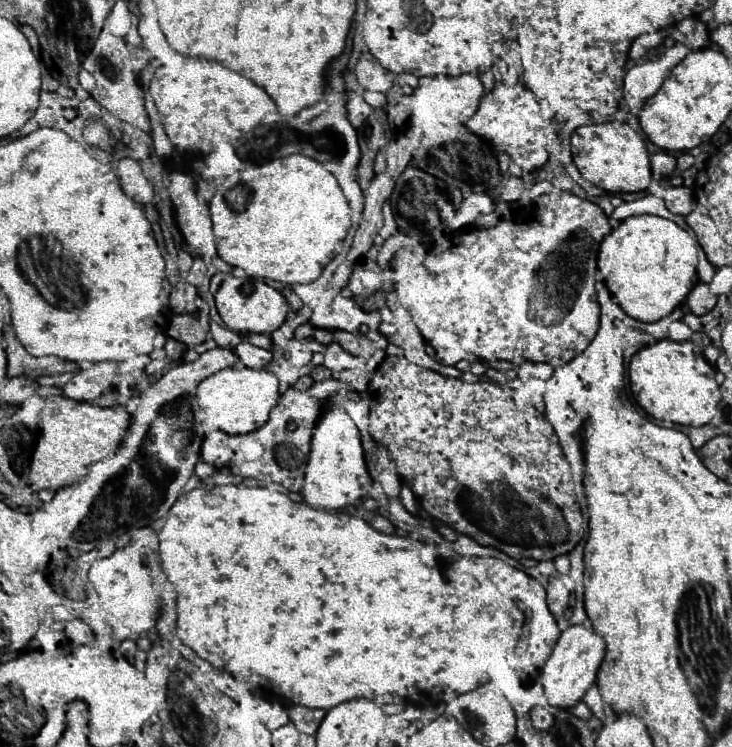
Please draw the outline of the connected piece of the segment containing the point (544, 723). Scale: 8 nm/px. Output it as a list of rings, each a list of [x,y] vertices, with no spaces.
[[[534,706],[534,708],[530,710],[530,720],[532,720],[532,724],[534,724],[536,728],[544,730],[544,728],[548,728],[548,726],[552,724],[552,714],[550,714],[546,708],[542,708],[542,706]]]

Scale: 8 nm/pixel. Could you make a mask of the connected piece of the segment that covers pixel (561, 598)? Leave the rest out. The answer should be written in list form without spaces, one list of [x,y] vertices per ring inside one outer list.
[[[552,578],[548,588],[546,588],[546,598],[548,598],[548,608],[554,612],[554,614],[560,614],[568,602],[568,588],[564,588],[564,584],[560,582],[560,578]]]

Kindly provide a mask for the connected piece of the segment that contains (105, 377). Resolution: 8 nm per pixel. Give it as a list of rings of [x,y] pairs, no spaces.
[[[114,362],[92,364],[90,368],[76,372],[72,380],[62,388],[62,394],[78,402],[94,402],[110,388],[116,374],[118,372]]]

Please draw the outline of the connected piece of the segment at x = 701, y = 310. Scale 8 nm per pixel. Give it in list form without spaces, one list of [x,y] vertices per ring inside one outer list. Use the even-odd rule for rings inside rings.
[[[704,282],[696,284],[694,290],[692,290],[690,296],[688,296],[688,308],[690,308],[690,312],[696,314],[696,316],[704,316],[704,314],[708,314],[714,306],[716,306],[716,296],[710,294],[708,284],[704,284]]]

